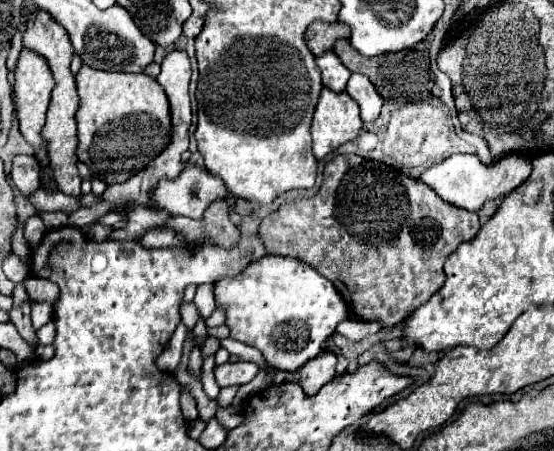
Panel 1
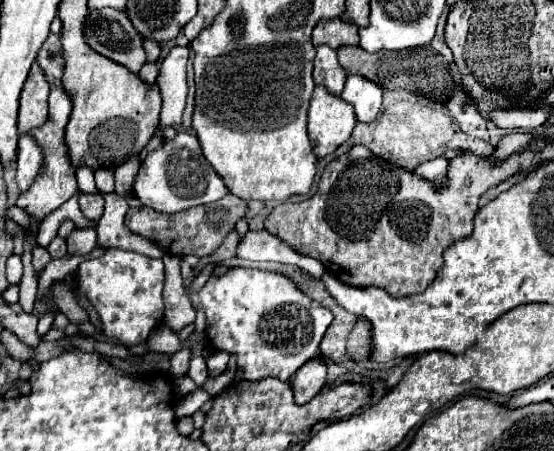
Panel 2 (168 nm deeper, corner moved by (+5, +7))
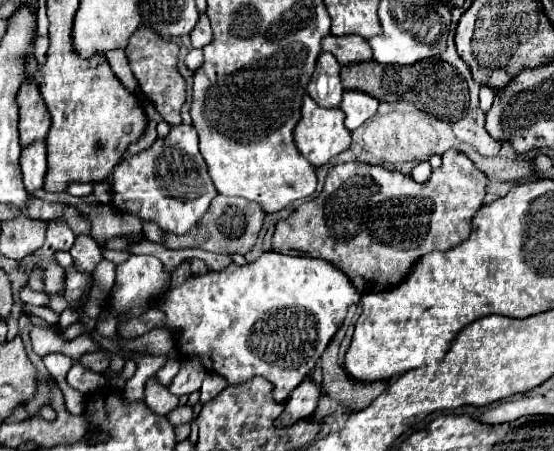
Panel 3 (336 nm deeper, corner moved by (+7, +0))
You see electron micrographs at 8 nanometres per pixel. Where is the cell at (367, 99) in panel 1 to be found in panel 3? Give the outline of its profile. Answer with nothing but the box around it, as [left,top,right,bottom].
[341,91,379,131]

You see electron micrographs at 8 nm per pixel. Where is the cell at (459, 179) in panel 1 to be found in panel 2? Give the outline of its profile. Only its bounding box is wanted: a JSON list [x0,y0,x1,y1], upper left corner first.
[415,156,449,186]

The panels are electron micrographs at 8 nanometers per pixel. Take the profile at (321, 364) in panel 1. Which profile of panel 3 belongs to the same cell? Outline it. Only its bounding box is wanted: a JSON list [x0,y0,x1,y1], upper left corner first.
[275,379,321,427]

